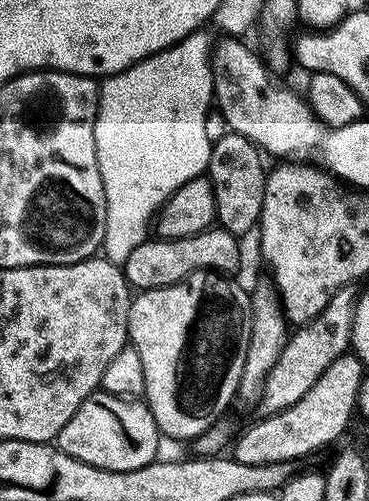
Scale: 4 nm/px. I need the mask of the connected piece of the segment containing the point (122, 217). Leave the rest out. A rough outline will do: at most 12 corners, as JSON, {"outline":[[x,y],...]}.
{"outline":[[193,32],[102,84],[105,257],[207,175],[213,42]]}

